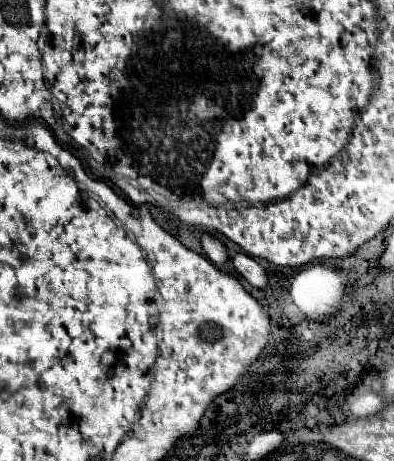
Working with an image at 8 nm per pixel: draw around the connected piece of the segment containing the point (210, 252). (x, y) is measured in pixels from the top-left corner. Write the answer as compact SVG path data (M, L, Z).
M204 233L202 239L200 239L200 243L202 243L202 249L204 249L204 253L208 255L208 259L214 261L216 265L222 265L222 263L228 261L228 253L226 253L224 245L222 245L216 237Z

